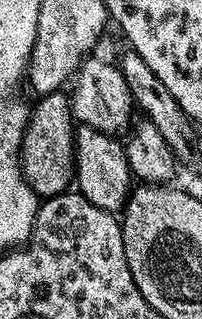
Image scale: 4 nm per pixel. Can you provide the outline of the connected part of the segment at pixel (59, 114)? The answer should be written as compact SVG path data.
M64 91L46 92L29 113L29 124L21 143L21 173L33 187L38 198L58 196L74 183L74 131L75 121Z

